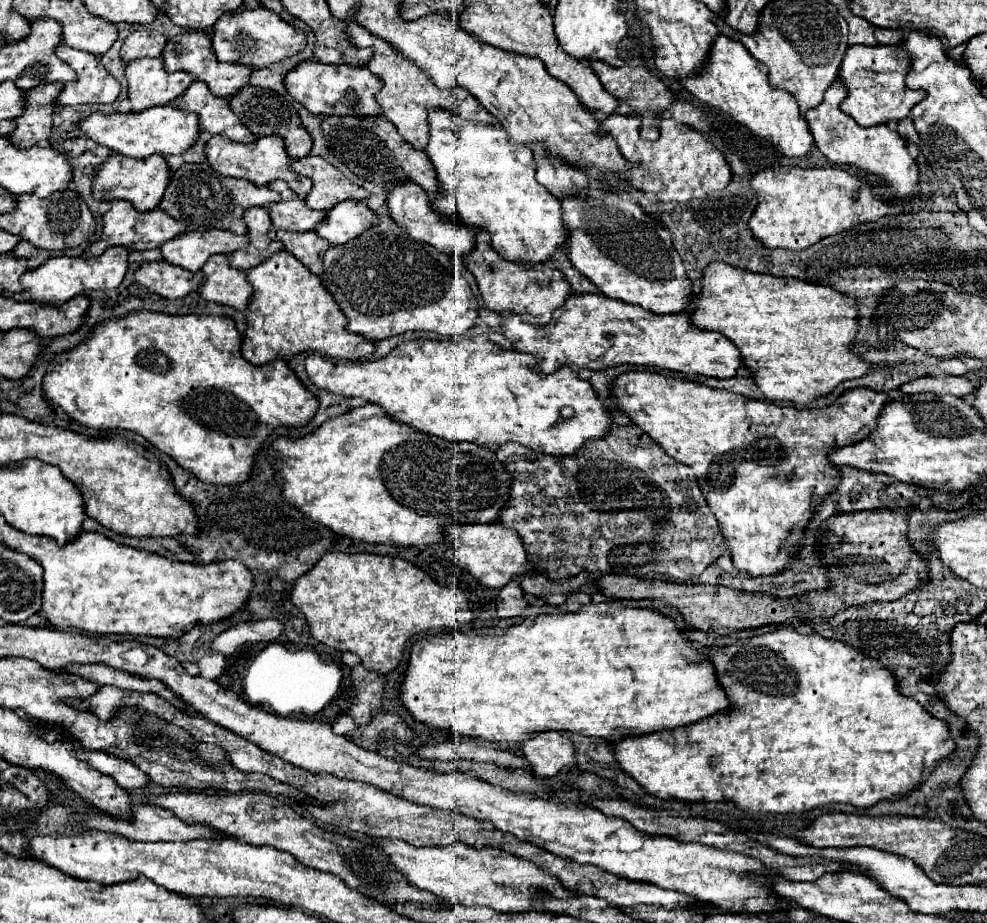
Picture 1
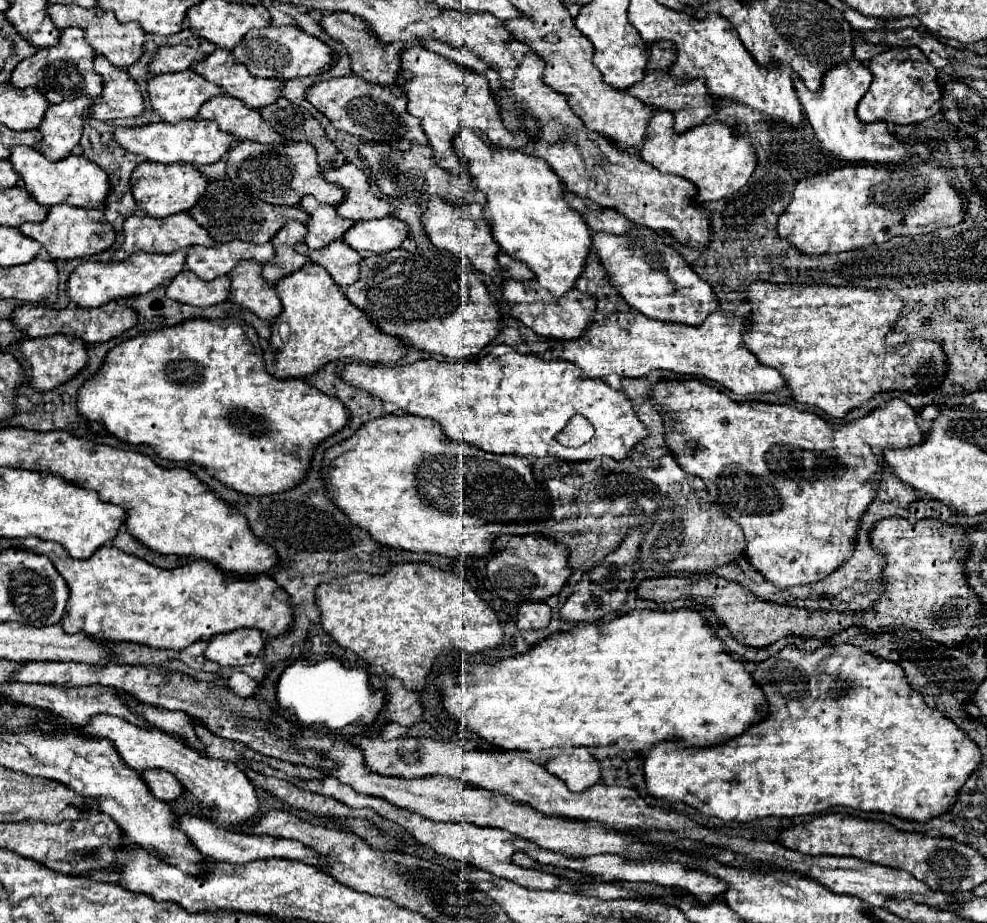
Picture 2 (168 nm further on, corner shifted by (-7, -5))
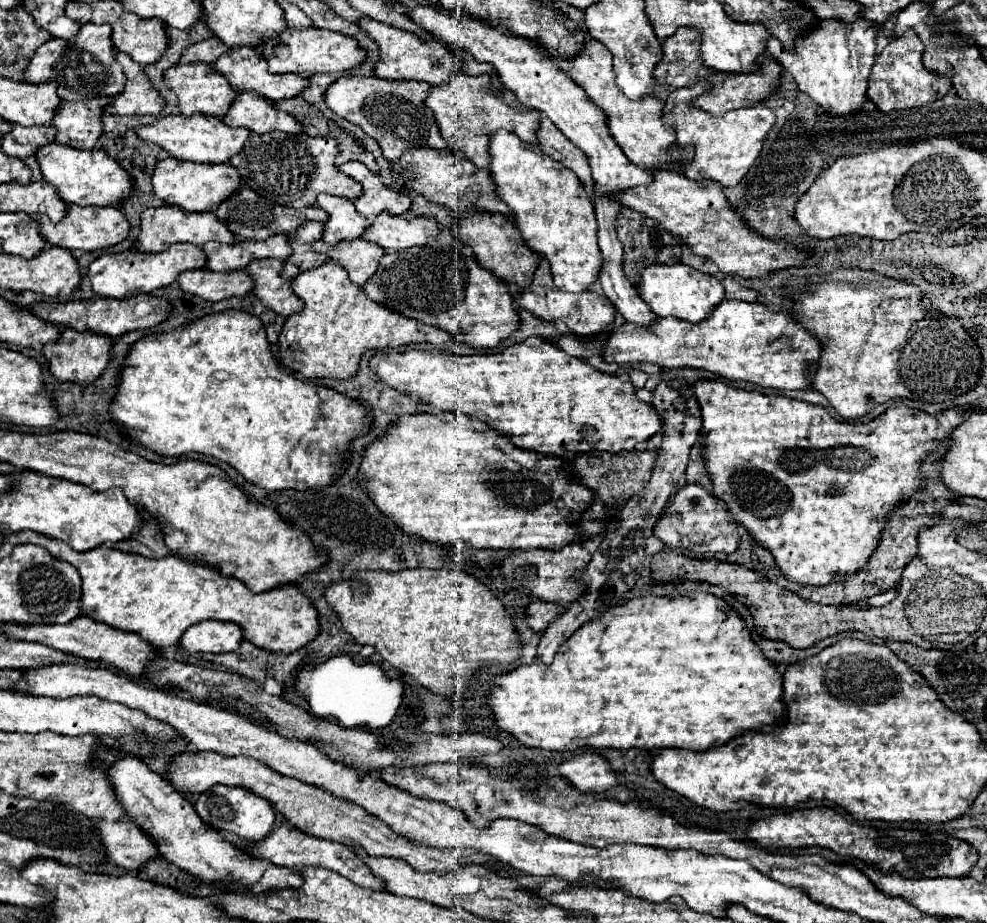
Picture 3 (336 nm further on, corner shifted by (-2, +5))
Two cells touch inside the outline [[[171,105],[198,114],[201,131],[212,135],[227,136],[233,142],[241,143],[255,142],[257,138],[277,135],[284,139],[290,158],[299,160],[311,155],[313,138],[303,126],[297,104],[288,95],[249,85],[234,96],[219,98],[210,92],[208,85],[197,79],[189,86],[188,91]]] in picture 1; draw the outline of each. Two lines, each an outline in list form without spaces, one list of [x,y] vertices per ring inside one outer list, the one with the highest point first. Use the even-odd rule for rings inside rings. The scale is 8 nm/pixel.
[[[198,79],[171,105],[198,114],[201,131],[227,136],[233,142],[249,143],[257,139],[234,113],[229,98],[214,96],[208,85]]]
[[[249,85],[242,88],[238,94],[229,97],[230,107],[240,117],[253,135],[263,138],[268,135],[281,136],[284,139],[288,156],[294,160],[304,159],[311,155],[313,138],[303,126],[297,104],[288,95],[277,94],[267,88]]]

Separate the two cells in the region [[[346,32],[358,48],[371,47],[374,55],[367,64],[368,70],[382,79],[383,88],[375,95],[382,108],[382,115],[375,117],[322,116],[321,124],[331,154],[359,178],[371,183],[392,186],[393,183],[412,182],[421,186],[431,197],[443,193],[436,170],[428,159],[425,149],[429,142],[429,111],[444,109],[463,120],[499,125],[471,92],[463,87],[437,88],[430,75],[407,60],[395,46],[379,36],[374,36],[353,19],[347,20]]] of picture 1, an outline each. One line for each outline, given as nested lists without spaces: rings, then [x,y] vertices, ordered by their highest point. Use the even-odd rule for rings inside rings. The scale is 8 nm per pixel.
[[[352,15],[347,20],[346,32],[356,47],[371,47],[373,49],[374,55],[369,60],[367,68],[378,78],[381,78],[383,82],[382,90],[375,95],[376,102],[380,104],[384,118],[391,124],[395,124],[400,135],[411,145],[412,149],[425,151],[428,146],[429,111],[431,109],[444,109],[444,111],[453,112],[463,120],[485,123],[491,126],[499,125],[499,120],[492,116],[476,100],[475,96],[472,96],[471,92],[459,86],[447,89],[437,88],[427,72],[417,67],[417,64],[413,64],[412,60],[407,60],[387,40],[370,34],[368,30],[358,25]]]
[[[322,116],[321,124],[331,154],[359,178],[371,183],[392,186],[393,183],[412,182],[421,186],[431,197],[443,193],[436,170],[426,151],[415,150],[400,135],[395,124],[384,118],[359,116]]]

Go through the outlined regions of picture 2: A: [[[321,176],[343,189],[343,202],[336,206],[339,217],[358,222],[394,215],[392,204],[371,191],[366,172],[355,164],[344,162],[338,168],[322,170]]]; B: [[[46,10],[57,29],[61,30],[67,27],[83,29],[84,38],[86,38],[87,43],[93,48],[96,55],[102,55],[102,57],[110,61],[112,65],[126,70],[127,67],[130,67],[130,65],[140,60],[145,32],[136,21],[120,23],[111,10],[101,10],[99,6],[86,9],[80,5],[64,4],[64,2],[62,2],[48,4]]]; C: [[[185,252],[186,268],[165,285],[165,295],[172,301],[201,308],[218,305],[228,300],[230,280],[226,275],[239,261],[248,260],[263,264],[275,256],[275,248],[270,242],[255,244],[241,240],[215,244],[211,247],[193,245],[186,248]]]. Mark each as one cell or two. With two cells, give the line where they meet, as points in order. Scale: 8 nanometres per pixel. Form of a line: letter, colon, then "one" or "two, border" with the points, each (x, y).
A: one
B: one
C: two, border (185, 269), (192, 270), (202, 280), (212, 280), (215, 277), (225, 276)

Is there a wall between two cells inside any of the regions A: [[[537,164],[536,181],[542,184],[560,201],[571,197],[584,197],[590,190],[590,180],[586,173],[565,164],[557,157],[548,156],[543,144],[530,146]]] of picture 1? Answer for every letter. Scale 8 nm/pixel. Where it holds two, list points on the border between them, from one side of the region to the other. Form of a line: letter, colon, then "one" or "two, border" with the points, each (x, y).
A: one

